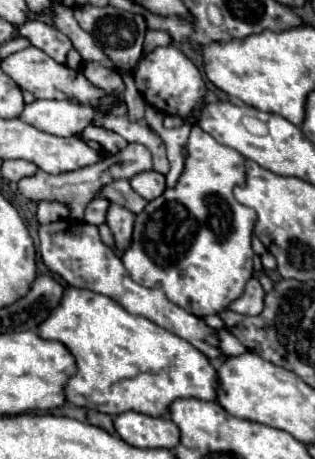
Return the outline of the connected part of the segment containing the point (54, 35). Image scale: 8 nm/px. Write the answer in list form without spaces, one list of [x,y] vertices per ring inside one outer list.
[[[30,19],[24,23],[24,27],[18,27],[16,37],[26,37],[34,47],[42,49],[56,63],[66,63],[66,55],[72,49],[72,43],[64,33],[38,19]]]

